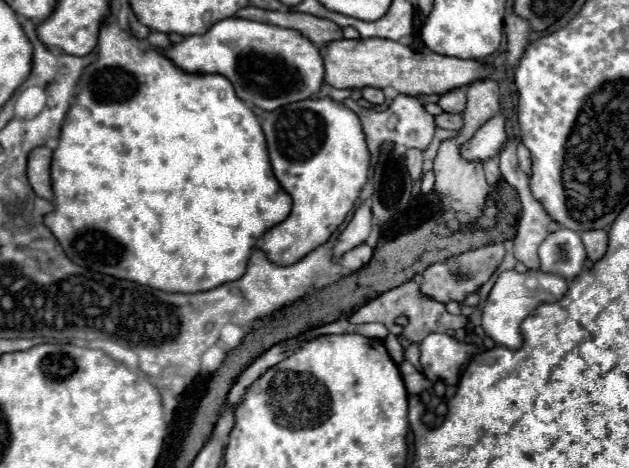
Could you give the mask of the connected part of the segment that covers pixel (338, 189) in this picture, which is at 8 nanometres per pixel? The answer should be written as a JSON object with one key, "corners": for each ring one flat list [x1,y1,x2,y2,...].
{"corners":[[330,97,304,99,270,111,262,121,262,129,274,175,294,199,288,219,264,233,262,249,272,263,292,265,312,249,324,245,354,209,368,181,370,151,360,117]]}

